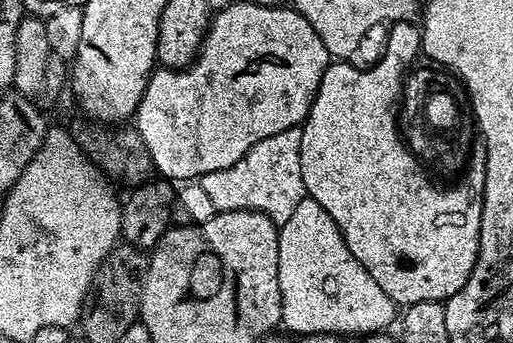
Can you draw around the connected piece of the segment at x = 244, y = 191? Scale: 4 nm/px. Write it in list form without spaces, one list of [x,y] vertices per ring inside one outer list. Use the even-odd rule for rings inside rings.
[[[297,126],[284,132],[276,132],[276,136],[268,136],[268,140],[260,140],[232,168],[220,168],[220,172],[208,172],[202,179],[204,193],[212,200],[215,211],[255,210],[268,216],[278,226],[292,216],[296,204],[307,197],[304,180],[300,176],[300,140],[302,131]]]

